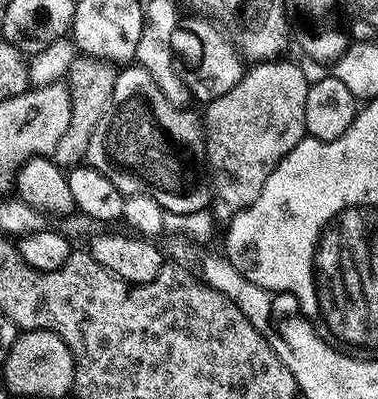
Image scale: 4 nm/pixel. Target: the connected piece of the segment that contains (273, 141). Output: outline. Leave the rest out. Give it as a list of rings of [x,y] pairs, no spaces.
[[[277,59],[274,61],[261,61],[253,64],[245,72],[244,78],[226,95],[218,95],[218,99],[207,102],[203,110],[204,122],[204,155],[210,174],[210,185],[214,190],[217,202],[228,208],[228,211],[245,209],[258,195],[262,195],[262,186],[266,179],[270,179],[270,171],[281,161],[298,142],[304,140],[306,134],[306,95],[310,77],[307,77],[292,61]]]

